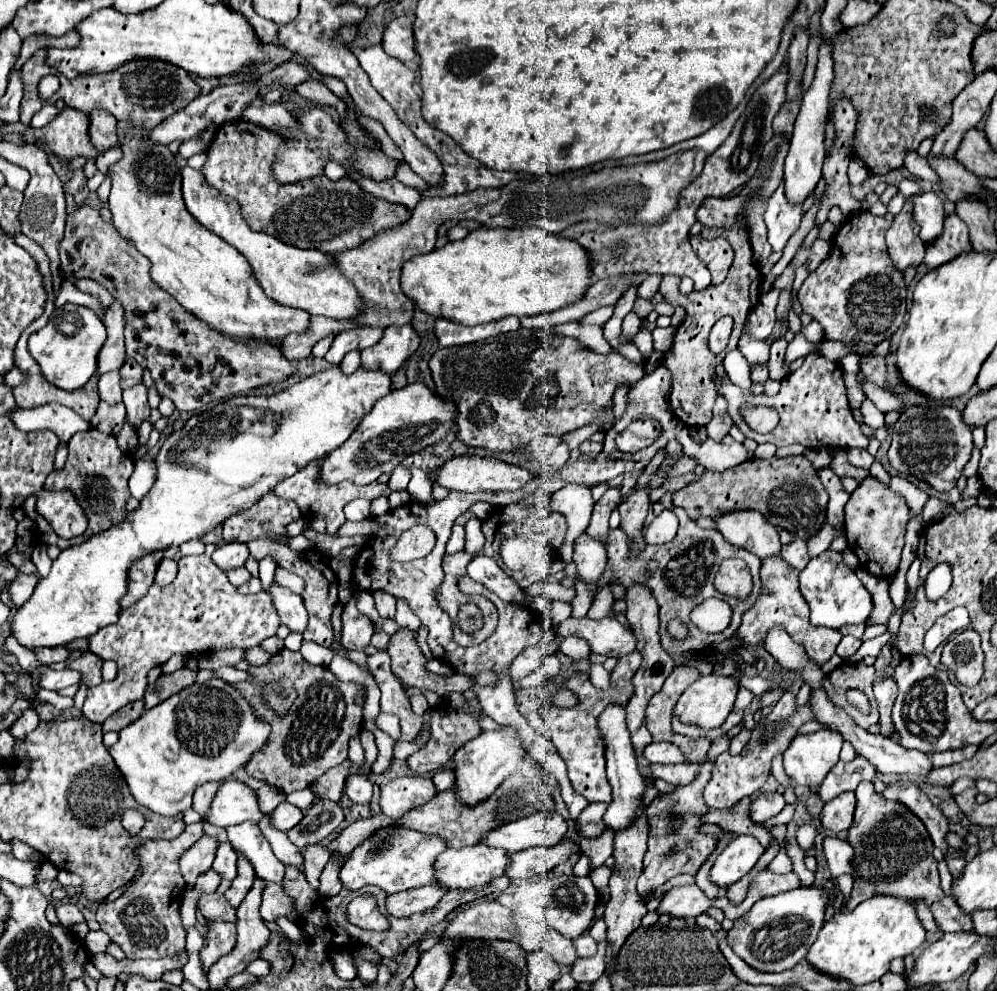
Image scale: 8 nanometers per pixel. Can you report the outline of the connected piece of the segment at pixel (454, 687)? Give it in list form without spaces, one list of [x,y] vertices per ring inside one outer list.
[[[399,627],[397,633],[391,635],[391,641],[389,641],[389,649],[387,649],[387,653],[391,655],[391,667],[395,669],[397,677],[403,677],[403,681],[407,681],[407,687],[429,689],[429,691],[435,691],[435,693],[439,693],[439,695],[445,695],[445,693],[449,693],[449,691],[459,691],[459,693],[463,693],[463,691],[471,689],[475,683],[483,687],[483,685],[491,685],[493,681],[499,679],[499,675],[497,675],[495,671],[491,671],[491,669],[489,669],[489,671],[481,671],[477,677],[465,677],[465,675],[461,675],[461,673],[453,673],[453,675],[447,677],[447,679],[441,677],[441,675],[435,675],[435,673],[427,671],[425,665],[427,665],[429,659],[423,655],[423,651],[419,649],[419,645],[415,643],[413,633],[411,633],[409,629],[405,629],[405,627]]]

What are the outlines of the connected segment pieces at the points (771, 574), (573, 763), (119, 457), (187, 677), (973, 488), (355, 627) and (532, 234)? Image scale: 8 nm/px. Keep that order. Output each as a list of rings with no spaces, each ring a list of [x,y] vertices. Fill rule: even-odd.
[[[781,555],[767,557],[761,563],[761,593],[759,593],[759,599],[749,611],[743,613],[741,625],[739,625],[739,629],[735,631],[733,637],[741,639],[743,647],[749,647],[753,651],[763,651],[767,631],[773,629],[773,627],[783,627],[791,635],[791,639],[795,639],[799,645],[803,645],[805,653],[809,655],[809,659],[815,665],[823,665],[825,661],[829,661],[835,655],[835,647],[841,641],[841,633],[837,629],[813,627],[809,623],[807,601],[799,593],[797,577],[799,577],[799,571],[795,567],[791,567]]]
[[[639,653],[621,657],[617,667],[611,671],[611,679],[617,683],[617,689],[611,689],[611,691],[601,691],[601,689],[593,687],[587,673],[581,673],[581,671],[573,673],[567,681],[567,689],[571,689],[579,697],[579,705],[575,709],[557,707],[557,709],[547,711],[547,721],[549,721],[551,733],[553,733],[553,745],[567,765],[567,775],[571,779],[573,791],[583,795],[589,803],[593,803],[593,801],[609,803],[611,801],[611,785],[603,773],[603,741],[599,741],[599,731],[595,729],[595,719],[609,703],[621,701],[625,705],[629,701],[631,695],[625,695],[625,683],[631,681],[631,677],[639,669],[639,665],[641,665]]]
[[[89,429],[89,431],[79,431],[71,437],[67,463],[61,471],[53,471],[47,477],[45,489],[53,489],[53,491],[71,489],[87,513],[87,519],[89,519],[87,531],[91,535],[123,521],[125,501],[129,499],[127,481],[131,473],[133,473],[131,455],[125,455],[117,447],[115,437],[107,437],[97,429]]]
[[[181,667],[173,673],[161,673],[157,677],[157,681],[149,683],[147,689],[145,689],[145,697],[143,697],[145,699],[145,709],[151,709],[151,707],[159,705],[161,701],[179,693],[187,685],[195,683],[195,677],[197,677],[197,671],[193,671],[189,667]]]
[[[969,477],[967,479],[967,485],[965,485],[965,489],[963,489],[963,493],[961,493],[961,499],[969,499],[969,497],[977,497],[979,493],[981,493],[981,477]]]
[[[349,601],[345,605],[341,623],[343,623],[343,635],[341,635],[343,647],[349,651],[363,651],[371,641],[375,625],[371,623],[369,617],[365,617],[357,611],[355,601]]]
[[[479,227],[461,241],[449,241],[441,249],[413,257],[403,267],[403,291],[415,301],[415,305],[419,305],[419,309],[431,315],[447,317],[463,325],[497,321],[507,315],[525,317],[551,313],[583,299],[583,293],[587,293],[591,283],[593,283],[593,267],[587,249],[583,249],[573,239],[549,235],[539,227],[519,227],[519,229]]]

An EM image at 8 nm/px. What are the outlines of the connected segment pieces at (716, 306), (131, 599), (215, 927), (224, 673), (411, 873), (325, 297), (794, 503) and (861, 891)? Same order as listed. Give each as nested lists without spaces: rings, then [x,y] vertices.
[[[735,225],[735,229],[709,229],[709,227],[705,227],[701,235],[703,235],[703,239],[725,237],[731,243],[731,247],[735,251],[735,259],[733,259],[733,267],[729,269],[727,279],[721,285],[711,285],[703,291],[693,291],[691,295],[679,293],[679,277],[675,277],[675,275],[663,277],[661,287],[659,287],[659,293],[665,297],[665,301],[669,301],[671,305],[681,305],[687,311],[685,321],[677,327],[675,341],[673,341],[671,349],[663,357],[663,363],[673,373],[673,385],[671,385],[671,395],[669,395],[671,409],[689,427],[705,426],[707,421],[711,421],[713,405],[715,405],[715,399],[719,395],[715,381],[713,381],[713,375],[715,375],[715,367],[723,361],[725,355],[709,351],[711,327],[723,315],[731,315],[735,325],[733,325],[733,333],[731,333],[727,349],[729,351],[735,349],[737,347],[737,333],[741,331],[743,319],[759,303],[759,293],[761,293],[761,273],[753,261],[751,245],[747,245],[747,231],[743,229],[743,225],[741,227]]]
[[[163,551],[149,553],[141,561],[137,561],[135,567],[131,567],[131,573],[129,573],[129,591],[123,597],[123,601],[121,601],[123,609],[127,609],[133,603],[137,603],[149,591],[149,587],[153,585],[153,577],[155,577],[155,571],[157,571],[161,559],[163,559]]]
[[[215,921],[209,925],[209,935],[207,935],[207,941],[205,941],[203,951],[201,951],[201,963],[203,963],[205,971],[221,955],[227,955],[235,947],[235,937],[237,937],[235,923]]]
[[[225,666],[218,669],[214,677],[223,679],[223,681],[227,681],[228,683],[237,683],[242,681],[251,682],[252,680],[252,676],[247,671],[237,670],[230,666]]]
[[[385,825],[375,829],[363,843],[359,843],[341,867],[341,883],[347,889],[361,889],[363,885],[377,885],[383,891],[397,893],[413,887],[423,887],[435,883],[435,859],[447,849],[447,841],[421,833],[403,825]]]
[[[183,167],[181,179],[183,179],[183,199],[187,205],[187,211],[201,225],[205,225],[215,235],[223,237],[229,245],[233,245],[239,253],[247,257],[255,277],[259,279],[259,283],[263,285],[263,291],[271,299],[289,307],[305,309],[311,315],[325,315],[331,319],[349,319],[359,313],[361,301],[355,287],[345,277],[335,273],[335,269],[331,267],[329,255],[319,253],[315,249],[297,249],[277,241],[267,233],[251,231],[249,223],[241,215],[241,207],[237,205],[237,201],[225,197],[215,187],[211,187],[203,177],[203,171]]]
[[[773,457],[773,459],[749,459],[723,473],[705,471],[699,481],[689,483],[681,491],[673,493],[673,505],[687,509],[691,519],[717,517],[719,513],[735,509],[757,509],[775,527],[793,531],[797,537],[809,539],[825,521],[827,491],[819,481],[819,475],[807,457]]]
[[[861,781],[855,789],[855,795],[857,795],[857,809],[855,809],[855,817],[853,817],[853,823],[849,827],[849,837],[847,837],[847,843],[851,843],[853,851],[855,851],[853,859],[851,859],[851,867],[855,871],[855,875],[853,875],[851,897],[843,903],[841,913],[853,911],[861,901],[865,901],[877,893],[909,897],[909,899],[915,897],[915,899],[925,901],[933,909],[935,921],[939,923],[939,927],[943,931],[971,931],[973,929],[971,917],[957,905],[957,901],[951,895],[943,895],[943,891],[939,887],[937,859],[933,857],[933,841],[931,841],[923,821],[919,821],[919,817],[915,817],[915,813],[911,813],[903,803],[889,801],[883,795],[879,795],[871,781]]]

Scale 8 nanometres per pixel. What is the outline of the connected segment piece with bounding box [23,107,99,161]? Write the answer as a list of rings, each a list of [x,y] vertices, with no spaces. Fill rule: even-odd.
[[[63,107],[63,111],[49,125],[41,129],[27,129],[23,137],[27,143],[39,143],[41,139],[41,143],[61,159],[71,161],[79,155],[97,157],[99,151],[91,143],[89,125],[89,113],[73,107]]]

